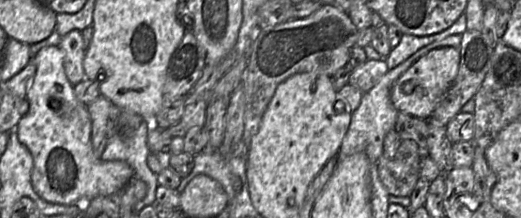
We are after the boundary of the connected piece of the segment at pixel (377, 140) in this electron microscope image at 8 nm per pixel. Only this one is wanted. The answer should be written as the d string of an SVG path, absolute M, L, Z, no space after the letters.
M454 34L442 40L434 41L429 45L420 48L404 62L393 69L389 69L374 87L365 92L362 96L360 105L355 111L352 112L349 128L337 155L338 162L339 160L343 160L348 156L362 152L367 156L369 160L371 174L372 163L378 163L379 157L383 155L384 139L386 135L389 131L395 129L399 111L393 105L390 97L391 89L395 81L404 72L406 72L413 63L415 63L420 57L424 56L429 51L447 46L461 49L461 41L462 35Z

